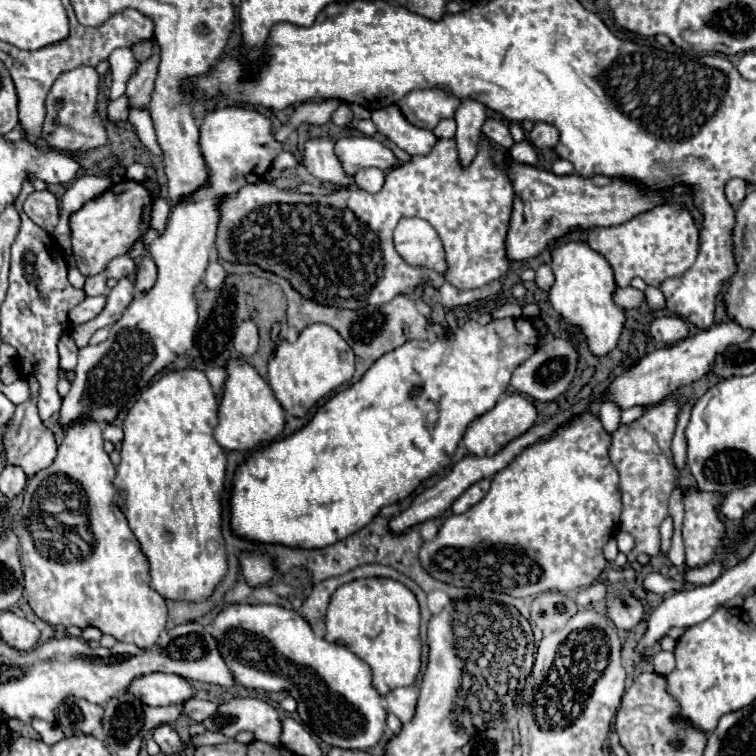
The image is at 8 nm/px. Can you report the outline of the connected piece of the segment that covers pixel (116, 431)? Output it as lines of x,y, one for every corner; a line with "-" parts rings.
106,424
104,426
104,430
102,430
102,438
104,440
110,440
112,444
120,444
122,442
122,428
118,428
118,426
114,426
114,424

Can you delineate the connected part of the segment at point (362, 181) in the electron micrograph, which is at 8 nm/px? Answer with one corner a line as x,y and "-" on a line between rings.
362,168
354,174
356,186
366,192
378,192
384,186
386,174
380,168

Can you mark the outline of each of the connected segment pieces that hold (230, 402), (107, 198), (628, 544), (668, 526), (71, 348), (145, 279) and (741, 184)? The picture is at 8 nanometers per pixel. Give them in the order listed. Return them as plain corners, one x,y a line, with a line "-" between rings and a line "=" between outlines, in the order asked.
244,358
226,360
226,382
218,402
218,426
214,438
224,450
252,450
260,444
272,442
284,428
284,410
276,400
270,384
=
124,178
110,186
98,198
88,200
80,210
70,214
72,250
76,256
76,266
84,276
96,276
106,270
110,260
128,252
128,248
140,240
140,236
150,228
150,206
152,194
140,182
=
618,530
614,538
616,538
616,542
618,542
618,550
622,550
624,554
628,554
630,548
634,546
634,538
632,538
628,532
624,532
624,530
=
668,516
668,518
664,518
664,522
662,522
662,526
660,526
660,536
662,536
662,554
666,554
668,548
670,548
670,538
672,538
672,530
674,530
672,524
674,524
672,518
=
62,334
58,340
58,354
60,354
60,366
64,368
76,368
76,360
78,360
78,348
72,340
70,334
=
144,256
138,260
138,266
136,266
136,282
134,282
134,288
138,294
146,294
156,282
156,264
150,256
=
732,178
728,184
726,184
726,198
732,206
738,206
746,196
746,182
740,180
740,178

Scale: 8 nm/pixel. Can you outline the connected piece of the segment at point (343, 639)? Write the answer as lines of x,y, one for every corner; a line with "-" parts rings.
364,578
364,580
352,580
348,584
342,584
330,598
324,622
326,622
326,642
342,644
348,648
360,648
356,650
356,656
366,664
370,664
372,686
380,694
386,694
388,690
398,686
414,684
420,672
420,652
422,652
420,608
416,596
404,584
392,578

